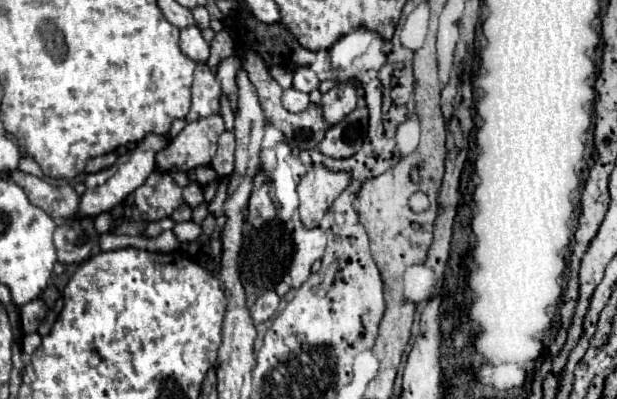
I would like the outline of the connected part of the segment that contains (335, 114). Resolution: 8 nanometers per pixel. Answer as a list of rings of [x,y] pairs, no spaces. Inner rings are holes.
[[[339,83],[331,91],[323,93],[321,109],[325,121],[333,127],[341,119],[345,119],[357,105],[357,87],[353,83]]]

